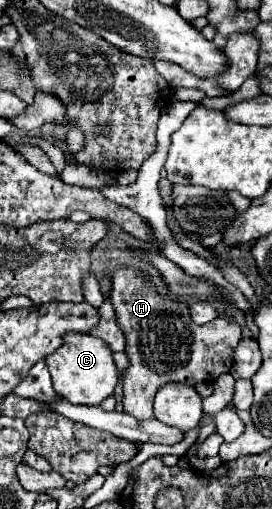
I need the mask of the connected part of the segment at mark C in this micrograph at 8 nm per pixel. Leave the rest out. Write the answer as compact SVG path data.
M69 333L63 337L63 345L43 359L49 367L55 393L77 405L99 405L113 395L119 373L113 363L111 349L99 341L99 337L87 333Z

